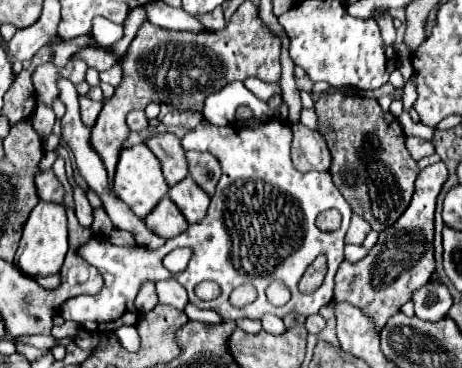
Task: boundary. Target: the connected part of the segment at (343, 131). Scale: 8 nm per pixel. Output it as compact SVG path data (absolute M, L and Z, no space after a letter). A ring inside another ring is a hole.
M341 91L325 93L315 101L319 115L319 133L325 137L333 163L331 175L353 213L363 217L375 231L391 227L411 203L417 163L405 149L405 133L399 121L385 113L377 99L361 95L345 95Z

